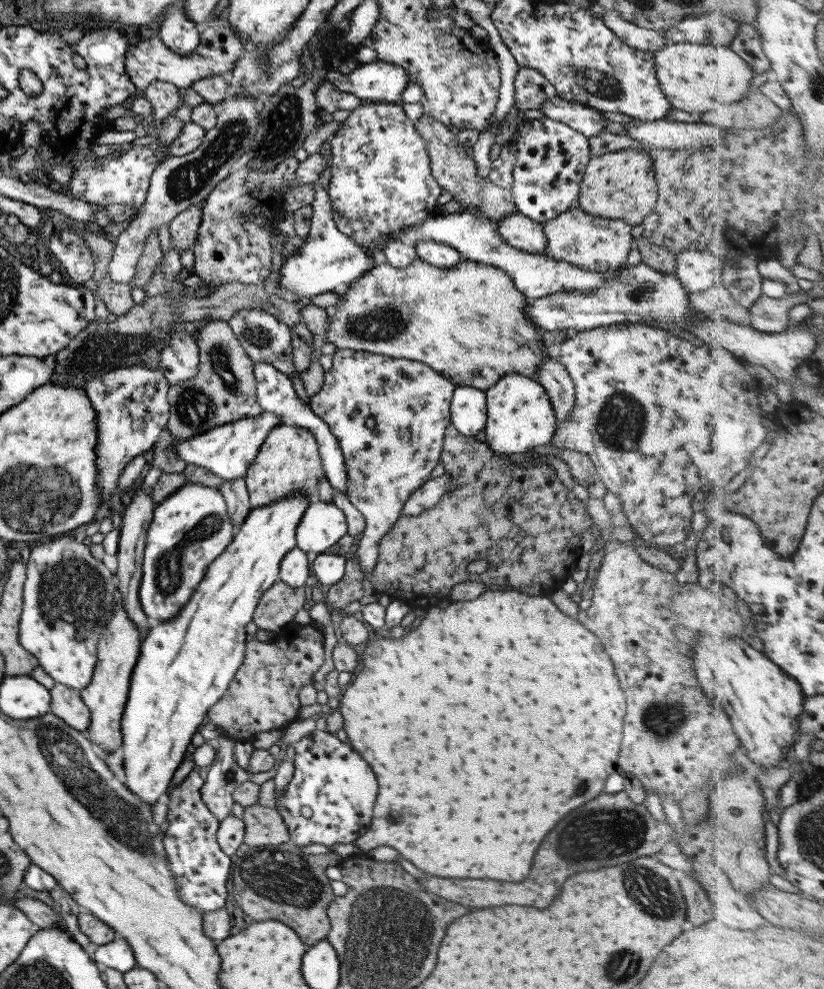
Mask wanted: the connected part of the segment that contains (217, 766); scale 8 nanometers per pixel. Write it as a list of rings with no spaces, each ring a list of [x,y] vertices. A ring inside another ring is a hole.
[[[220,736],[216,760],[203,771],[205,777],[202,788],[202,800],[209,806],[208,810],[219,821],[232,814],[235,800],[233,792],[239,784],[248,781],[250,773],[238,766],[234,758],[235,742],[228,736]]]

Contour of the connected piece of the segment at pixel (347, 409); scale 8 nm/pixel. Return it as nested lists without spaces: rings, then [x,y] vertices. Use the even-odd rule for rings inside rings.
[[[342,349],[333,354],[323,387],[308,399],[313,413],[328,424],[338,439],[348,476],[345,494],[365,518],[364,530],[353,549],[364,572],[370,572],[377,563],[379,540],[402,516],[408,497],[429,480],[430,473],[440,462],[445,432],[451,424],[450,405],[454,389],[450,380],[426,363]]]

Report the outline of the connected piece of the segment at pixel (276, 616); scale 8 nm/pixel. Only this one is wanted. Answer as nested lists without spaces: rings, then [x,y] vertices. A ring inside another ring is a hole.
[[[280,580],[263,592],[253,614],[259,629],[283,631],[294,622],[295,614],[306,603],[305,586],[291,587]]]

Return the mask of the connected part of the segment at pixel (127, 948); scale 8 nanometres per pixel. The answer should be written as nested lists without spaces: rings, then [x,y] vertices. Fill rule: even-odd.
[[[117,935],[108,944],[98,945],[94,962],[102,968],[113,968],[123,973],[134,969],[137,964],[129,942]]]

